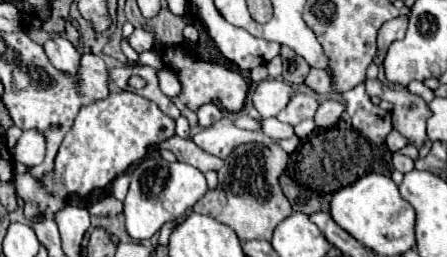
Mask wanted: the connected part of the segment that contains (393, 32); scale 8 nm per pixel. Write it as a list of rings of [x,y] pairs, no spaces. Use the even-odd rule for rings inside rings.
[[[399,16],[393,18],[389,22],[385,22],[379,30],[379,38],[377,38],[377,56],[375,56],[375,64],[381,64],[385,58],[385,52],[389,48],[389,44],[393,44],[395,40],[403,40],[405,38],[405,30],[407,30],[407,16]]]

